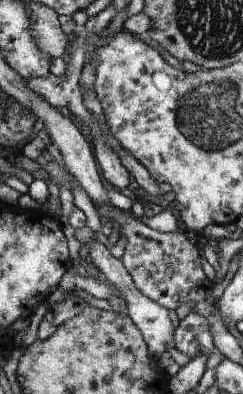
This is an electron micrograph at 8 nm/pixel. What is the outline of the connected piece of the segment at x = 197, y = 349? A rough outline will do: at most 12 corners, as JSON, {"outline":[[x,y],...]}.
{"outline":[[196,312],[180,320],[173,343],[191,360],[214,356],[209,321]]}

